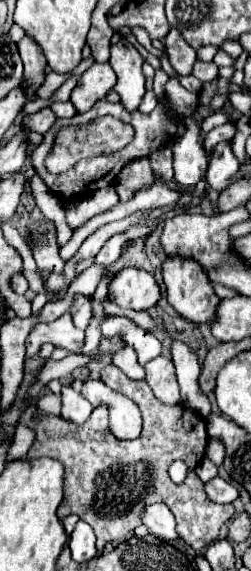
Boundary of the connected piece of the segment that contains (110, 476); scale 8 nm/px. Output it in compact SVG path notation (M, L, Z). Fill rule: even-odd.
M113 364L101 371L101 380L109 388L137 402L143 416L143 432L139 438L119 440L113 436L107 428L107 410L95 410L83 426L71 424L59 416L45 416L35 422L35 408L31 404L19 418L19 424L35 430L35 442L25 458L35 460L47 456L65 466L65 496L57 516L65 518L67 514L77 514L85 520L95 530L97 550L101 552L107 542L123 542L133 536L133 528L139 524L143 506L163 502L177 520L179 538L201 554L209 542L218 538L219 528L233 516L233 506L211 502L205 494L203 482L197 474L193 474L205 456L205 420L183 404L165 406L157 402L145 380L135 382ZM175 460L183 460L191 472L183 484L175 484L167 474Z

